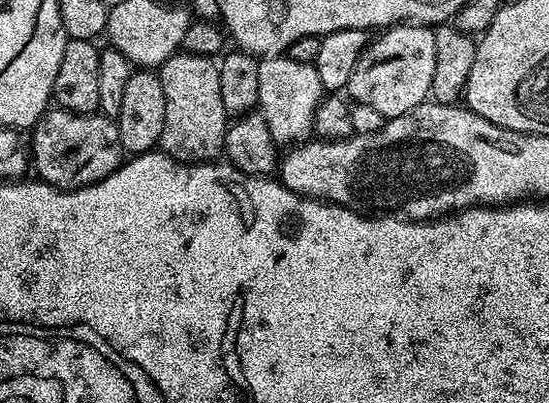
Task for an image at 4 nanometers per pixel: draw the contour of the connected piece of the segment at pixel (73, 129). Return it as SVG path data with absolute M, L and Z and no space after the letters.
M51 109L47 114L35 124L30 132L29 138L29 159L42 182L53 185L62 191L72 191L82 187L92 187L94 183L99 183L109 173L113 173L124 162L125 152L119 146L119 124L116 120L108 119L102 113L92 113L90 115L79 115L75 111L66 109Z

